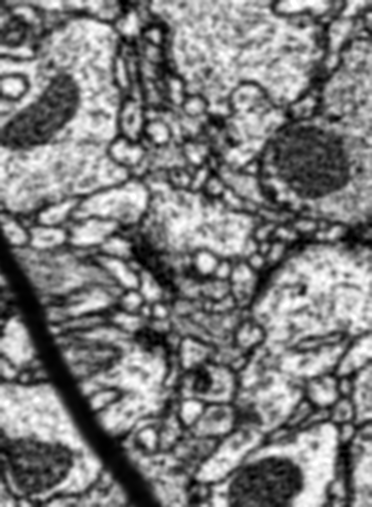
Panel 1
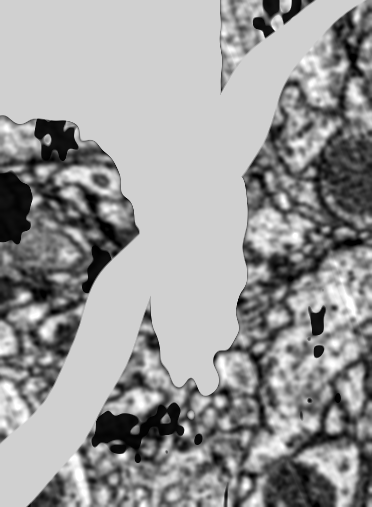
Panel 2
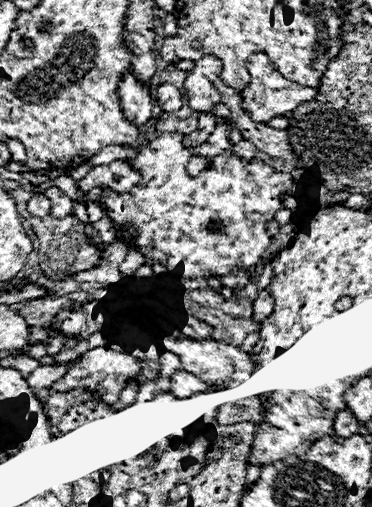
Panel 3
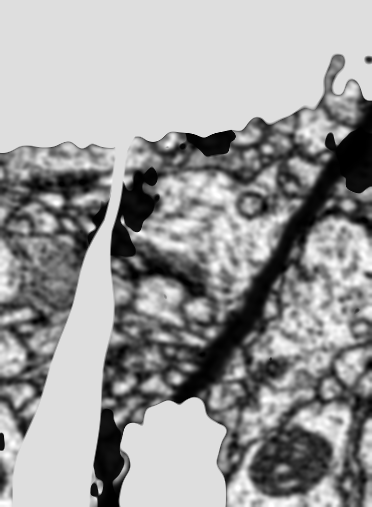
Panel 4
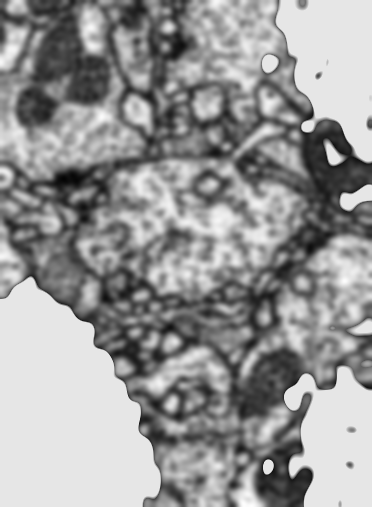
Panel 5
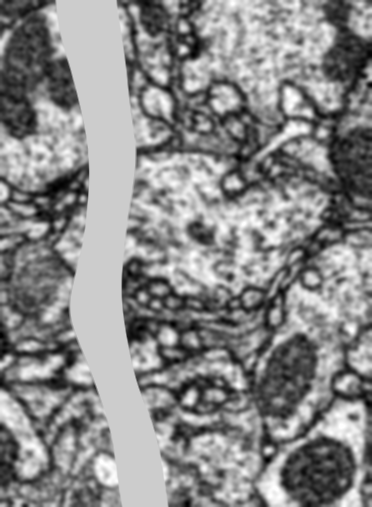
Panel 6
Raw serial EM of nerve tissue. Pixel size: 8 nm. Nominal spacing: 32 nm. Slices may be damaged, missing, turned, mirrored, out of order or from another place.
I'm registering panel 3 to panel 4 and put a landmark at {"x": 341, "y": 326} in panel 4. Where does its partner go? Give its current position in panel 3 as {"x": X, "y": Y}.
{"x": 327, "y": 304}

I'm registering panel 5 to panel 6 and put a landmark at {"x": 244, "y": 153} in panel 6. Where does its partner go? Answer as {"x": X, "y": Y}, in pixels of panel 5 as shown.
{"x": 219, "y": 152}

